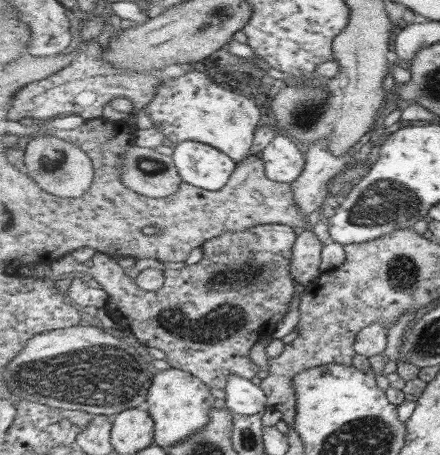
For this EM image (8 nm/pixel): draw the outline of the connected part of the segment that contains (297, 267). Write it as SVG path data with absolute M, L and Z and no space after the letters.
M306 229L298 235L289 270L293 272L299 284L307 285L321 275L319 265L321 265L323 247L325 243L311 229Z

